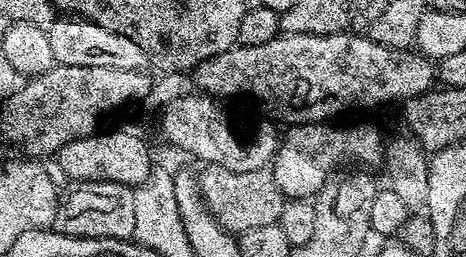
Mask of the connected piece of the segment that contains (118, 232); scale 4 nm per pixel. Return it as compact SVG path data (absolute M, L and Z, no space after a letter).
M114 181L73 182L68 192L63 192L57 205L54 229L63 235L78 237L98 237L108 239L129 239L135 236L134 190Z

